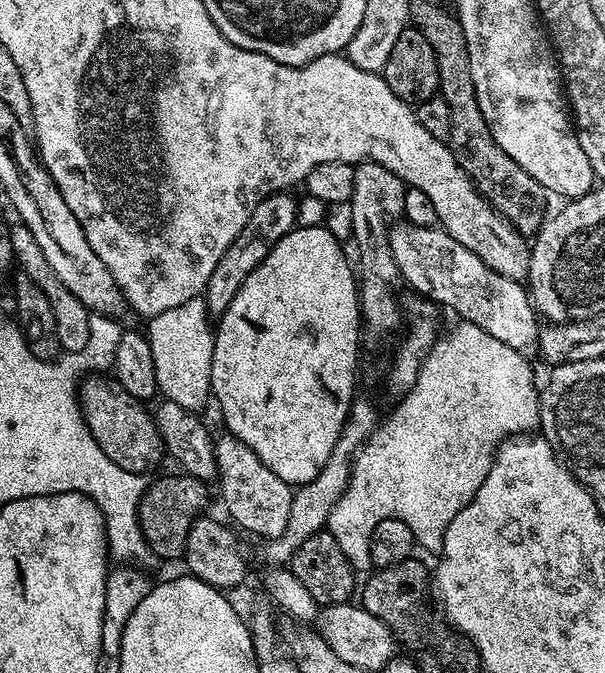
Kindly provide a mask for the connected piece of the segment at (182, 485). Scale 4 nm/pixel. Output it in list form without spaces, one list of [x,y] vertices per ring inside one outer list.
[[[164,476],[149,483],[140,497],[138,519],[143,543],[156,556],[176,556],[185,551],[185,538],[194,517],[204,504],[205,485],[198,479]]]

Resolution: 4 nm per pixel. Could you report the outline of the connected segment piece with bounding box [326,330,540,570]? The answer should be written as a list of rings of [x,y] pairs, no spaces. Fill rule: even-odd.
[[[472,330],[469,336],[464,336],[456,344],[453,352],[447,352],[439,346],[433,347],[425,355],[420,365],[420,377],[416,380],[416,385],[403,397],[400,408],[396,408],[388,417],[383,417],[382,423],[372,432],[371,436],[360,445],[358,451],[351,457],[350,467],[352,466],[352,477],[348,480],[348,489],[346,487],[339,493],[339,499],[332,507],[332,512],[328,516],[326,525],[327,531],[342,546],[342,554],[352,563],[353,569],[360,570],[363,564],[366,564],[368,555],[368,537],[372,535],[374,526],[383,520],[401,520],[410,526],[413,541],[424,548],[439,549],[444,543],[444,531],[448,528],[449,522],[464,509],[464,505],[471,500],[472,496],[482,486],[482,482],[488,476],[488,471],[494,463],[494,453],[500,445],[509,438],[519,437],[521,434],[528,434],[531,428],[535,429],[540,422],[540,394],[538,391],[538,380],[532,377],[532,368],[503,340],[488,336],[481,330]]]

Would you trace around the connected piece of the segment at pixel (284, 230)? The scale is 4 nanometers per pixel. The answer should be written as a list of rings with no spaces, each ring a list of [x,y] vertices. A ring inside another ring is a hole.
[[[282,191],[273,192],[272,195],[267,196],[252,211],[250,218],[246,222],[246,226],[242,226],[238,238],[234,238],[234,242],[228,247],[226,254],[222,254],[222,258],[218,262],[214,274],[210,274],[208,284],[204,287],[202,293],[209,317],[219,318],[224,315],[224,311],[230,306],[230,302],[234,302],[234,294],[238,294],[242,282],[246,282],[248,275],[265,260],[268,256],[268,251],[284,235],[292,231],[294,223],[298,218],[298,200],[295,195],[293,197],[288,195],[292,194]]]

